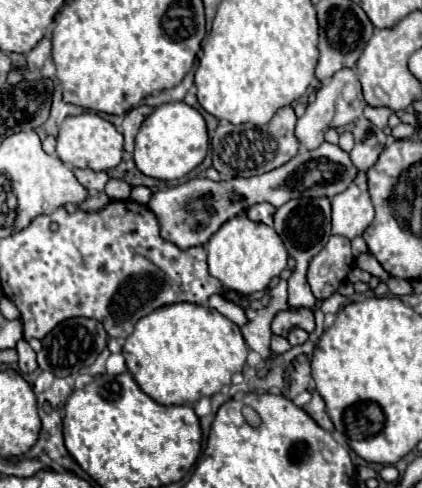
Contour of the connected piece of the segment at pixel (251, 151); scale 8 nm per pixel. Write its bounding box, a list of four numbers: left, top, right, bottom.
[212,106,300,178]

